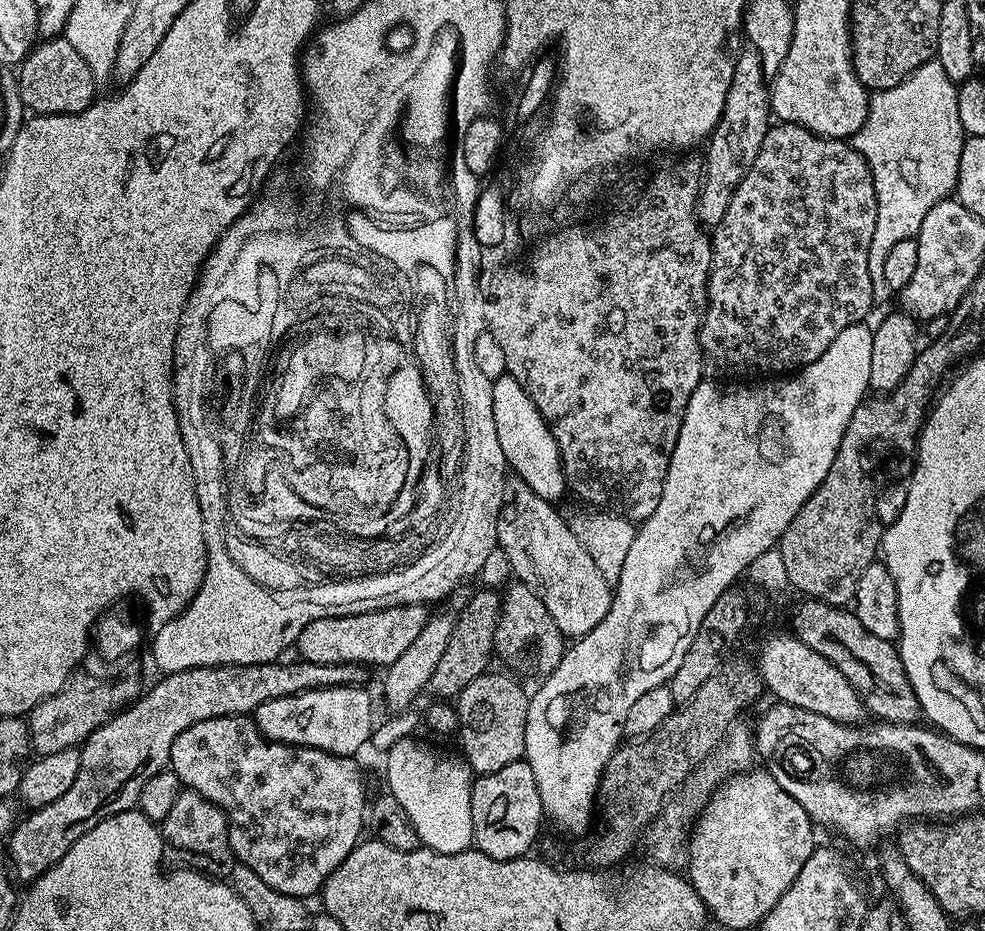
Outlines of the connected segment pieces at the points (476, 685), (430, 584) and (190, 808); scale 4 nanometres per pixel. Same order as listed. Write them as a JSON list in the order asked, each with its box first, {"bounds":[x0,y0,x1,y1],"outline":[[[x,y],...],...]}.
[{"bounds":[454,672,530,774],"outline":[[[483,672],[466,690],[455,697],[454,707],[458,721],[458,737],[463,759],[468,761],[473,773],[483,774],[502,770],[510,762],[524,759],[526,750],[526,714],[530,696],[516,685],[512,676],[500,672]]]},{"bounds":[364,305,510,608],"outline":[[[483,305],[466,306],[460,313],[460,328],[456,328],[456,361],[460,364],[460,381],[458,382],[458,391],[460,391],[460,413],[462,418],[467,419],[467,437],[464,441],[468,443],[466,453],[469,458],[467,460],[467,472],[460,475],[460,498],[458,501],[459,507],[470,508],[468,512],[468,528],[462,528],[462,532],[454,532],[450,536],[450,546],[448,550],[433,551],[427,550],[427,556],[423,557],[421,565],[413,568],[412,573],[390,573],[383,572],[377,578],[377,583],[380,588],[380,600],[377,600],[378,594],[372,588],[364,592],[365,603],[379,603],[386,608],[394,606],[402,606],[403,604],[422,604],[432,606],[435,600],[440,600],[443,596],[448,595],[456,586],[463,580],[479,577],[482,565],[485,564],[487,556],[494,551],[497,551],[498,524],[501,512],[506,505],[506,493],[508,488],[508,476],[510,477],[510,469],[506,458],[502,454],[502,446],[498,442],[498,429],[494,426],[494,390],[492,389],[493,377],[487,376],[480,369],[480,364],[476,361],[476,343],[480,340],[480,335],[483,337],[486,332],[484,323],[484,307]]]},{"bounds":[162,790,238,878],"outline":[[[182,790],[178,802],[170,809],[170,814],[162,822],[162,839],[165,849],[177,856],[181,865],[195,868],[213,878],[231,877],[238,863],[230,846],[228,817],[214,802],[202,798],[202,794],[191,790]]]}]

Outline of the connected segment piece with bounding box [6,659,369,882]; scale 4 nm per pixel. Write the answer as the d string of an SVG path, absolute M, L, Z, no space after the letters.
M297 659L296 664L284 663L191 668L161 675L161 680L149 692L147 689L139 699L85 738L74 786L70 786L62 798L29 811L28 817L25 820L23 817L12 829L6 840L6 855L15 879L37 880L59 862L82 834L94 830L98 822L135 809L142 786L146 786L154 774L169 767L172 747L182 730L210 718L255 713L259 704L274 698L297 696L319 688L355 688L369 683L369 669L362 664L315 664L301 659Z

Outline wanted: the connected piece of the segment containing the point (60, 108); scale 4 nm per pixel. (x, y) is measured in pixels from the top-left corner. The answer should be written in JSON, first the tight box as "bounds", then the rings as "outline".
{"bounds":[18,38,98,116],"outline":[[[44,38],[24,57],[18,68],[20,101],[29,113],[41,116],[72,116],[97,99],[98,81],[82,54],[63,38]]]}

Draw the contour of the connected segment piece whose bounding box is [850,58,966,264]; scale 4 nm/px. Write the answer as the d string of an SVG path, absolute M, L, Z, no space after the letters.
M933 58L910 74L898 86L881 92L872 92L868 101L868 113L862 130L850 137L852 147L866 158L874 178L874 194L878 198L878 222L874 226L876 244L870 242L872 264L886 260L886 254L897 242L913 239L920 232L922 218L930 214L939 200L949 199L956 191L958 162L966 133L959 121L958 84L942 68L942 62Z

